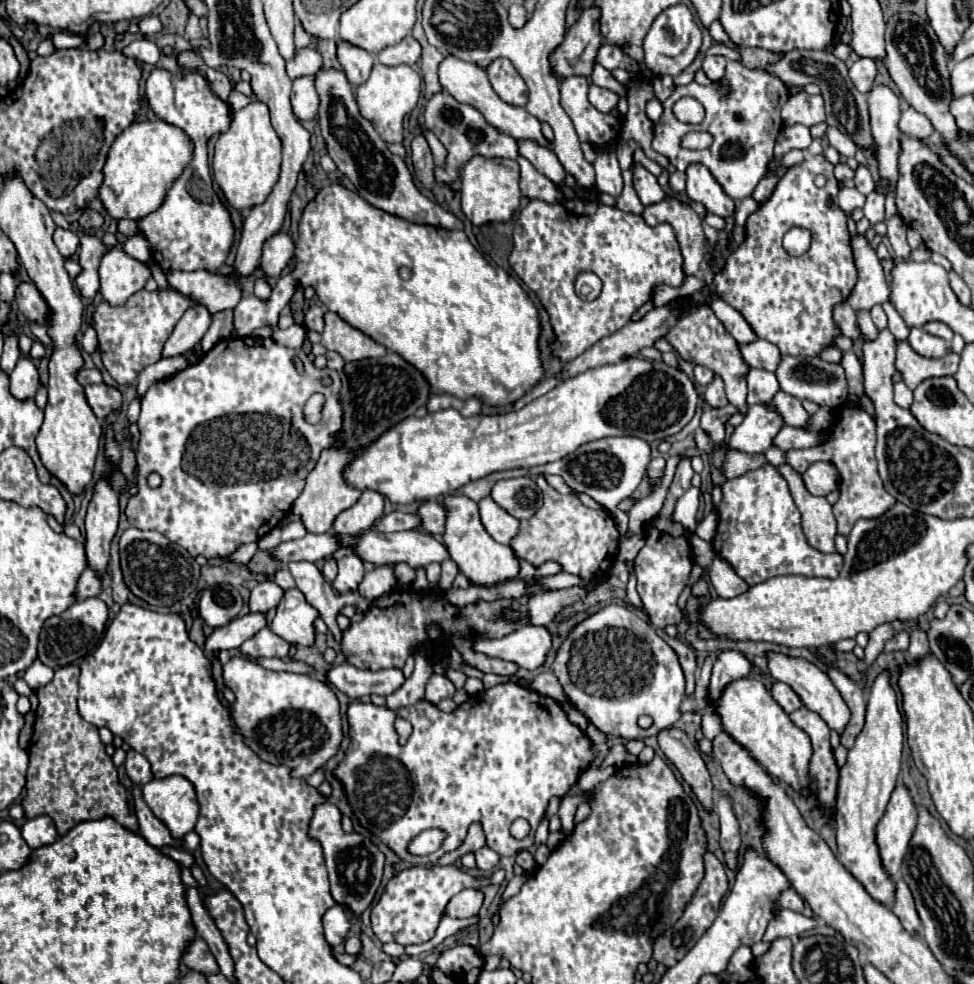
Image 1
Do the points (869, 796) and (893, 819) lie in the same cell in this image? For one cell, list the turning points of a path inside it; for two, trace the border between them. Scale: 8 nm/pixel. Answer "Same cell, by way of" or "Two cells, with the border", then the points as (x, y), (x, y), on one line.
Two cells, with the border (894, 879), (887, 875), (881, 863), (875, 829), (877, 823), (885, 814), (896, 784), (900, 782)

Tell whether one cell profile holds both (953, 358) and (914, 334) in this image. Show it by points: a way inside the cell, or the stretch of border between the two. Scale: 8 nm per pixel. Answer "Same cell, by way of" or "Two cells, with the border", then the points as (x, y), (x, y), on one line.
Two cells, with the border (907, 340), (912, 350), (924, 358), (943, 357), (948, 350)

